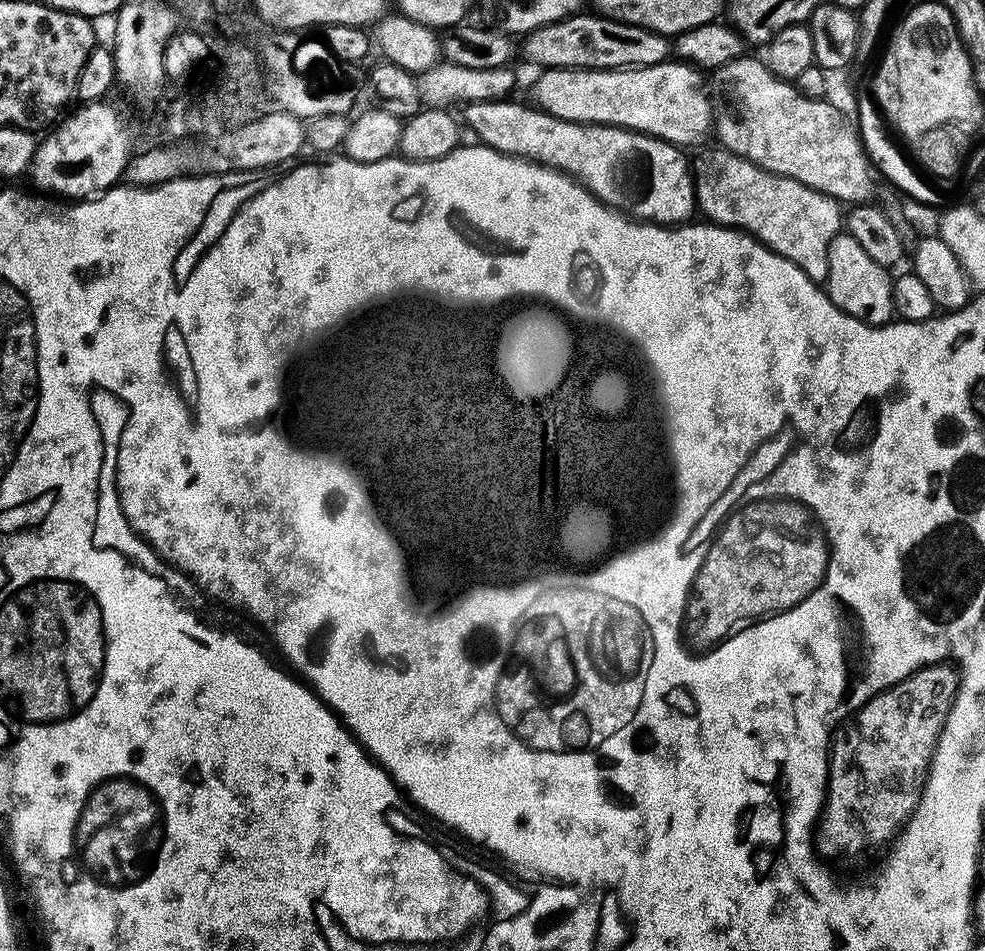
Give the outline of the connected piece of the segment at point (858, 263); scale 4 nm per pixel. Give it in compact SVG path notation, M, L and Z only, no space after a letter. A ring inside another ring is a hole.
M847 230L830 242L830 254L826 254L827 269L823 287L830 302L838 306L850 318L858 318L863 324L891 324L896 316L894 290L892 289L893 273L887 267L870 258L856 237Z

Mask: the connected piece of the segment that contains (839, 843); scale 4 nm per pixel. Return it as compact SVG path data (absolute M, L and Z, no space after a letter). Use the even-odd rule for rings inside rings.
M948 662L939 664L928 664L925 668L919 668L917 672L911 672L904 680L899 680L896 684L891 684L888 688L881 688L876 695L861 704L855 709L851 717L852 724L845 723L843 726L835 729L834 735L830 740L830 755L828 758L828 791L824 802L824 811L820 814L818 827L814 832L814 844L822 854L830 854L833 850L838 850L846 858L860 856L863 852L868 852L871 848L880 848L883 844L888 844L892 839L901 835L902 829L911 818L912 813L921 807L922 797L925 795L924 783L928 780L928 767L932 764L932 759L937 759L938 748L936 752L936 743L940 740L940 735L944 732L944 723L948 720L948 711L952 708L952 703L957 703L958 693L960 691L960 673L955 667L952 668Z

